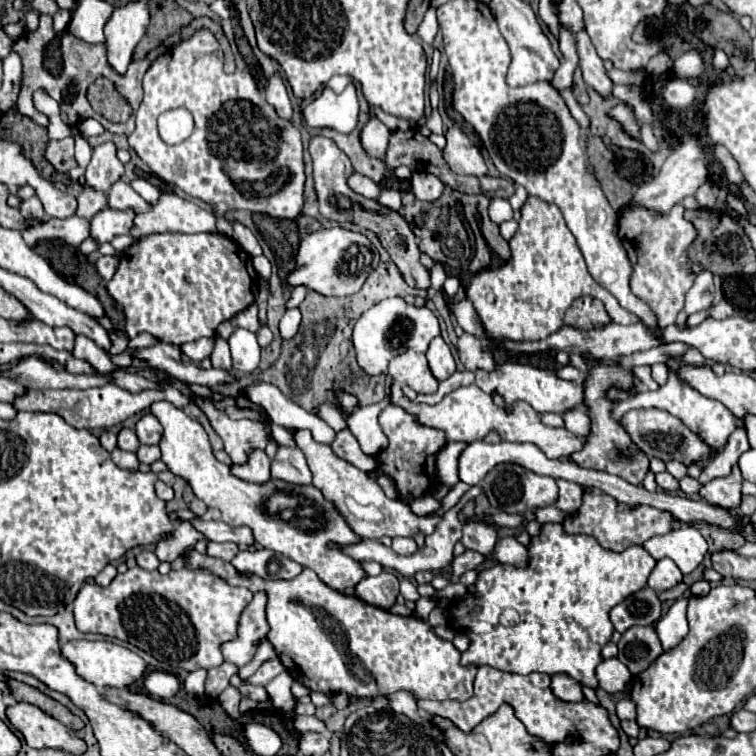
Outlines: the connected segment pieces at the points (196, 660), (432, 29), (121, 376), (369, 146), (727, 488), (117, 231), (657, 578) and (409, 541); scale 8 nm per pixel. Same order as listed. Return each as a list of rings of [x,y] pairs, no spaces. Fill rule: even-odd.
[[[140,566],[128,568],[128,572],[118,574],[108,586],[96,582],[86,582],[74,600],[74,618],[80,632],[96,632],[104,636],[130,642],[156,660],[182,670],[198,668],[216,668],[224,662],[220,646],[238,636],[238,622],[242,610],[252,600],[252,592],[242,586],[232,586],[224,578],[212,574],[210,570],[170,570],[162,576],[158,570],[142,570]]]
[[[430,8],[430,10],[426,12],[426,16],[424,16],[424,20],[422,20],[420,28],[418,28],[418,36],[420,36],[420,40],[422,40],[422,42],[426,42],[426,44],[432,44],[434,42],[434,36],[436,36],[436,32],[438,32],[436,10],[434,10],[434,8]]]
[[[122,370],[112,372],[112,378],[114,378],[114,384],[118,384],[118,386],[130,390],[130,392],[139,392],[140,390],[159,387],[155,382],[150,382],[150,380],[142,378],[142,376],[128,374],[128,372],[122,372]]]
[[[370,118],[368,124],[362,128],[362,146],[364,150],[368,150],[370,156],[382,158],[386,152],[388,138],[390,138],[390,130],[378,118]]]
[[[734,466],[730,476],[714,478],[714,480],[702,484],[700,496],[720,508],[738,508],[740,498],[742,498],[740,486],[742,486],[742,474],[740,474],[740,468]]]
[[[132,208],[102,210],[102,212],[98,212],[98,216],[92,218],[90,236],[96,238],[98,242],[112,242],[114,236],[130,232],[130,228],[134,226],[134,216],[136,216],[136,212]]]
[[[662,558],[662,560],[658,560],[654,572],[650,574],[648,586],[656,592],[664,592],[664,590],[674,588],[678,582],[682,582],[680,568],[670,558]]]
[[[392,538],[392,550],[402,554],[402,556],[410,556],[418,550],[414,538]]]

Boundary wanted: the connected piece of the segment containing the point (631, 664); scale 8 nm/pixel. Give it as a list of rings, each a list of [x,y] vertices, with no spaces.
[[[632,626],[618,642],[618,660],[630,668],[632,674],[644,672],[662,652],[654,626]]]

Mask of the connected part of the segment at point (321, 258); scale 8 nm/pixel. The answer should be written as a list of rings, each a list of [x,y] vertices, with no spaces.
[[[340,226],[322,228],[312,234],[306,234],[300,240],[296,252],[296,268],[288,274],[286,282],[292,288],[306,286],[308,290],[314,290],[322,296],[346,298],[362,288],[368,274],[374,270],[376,262],[378,262],[378,252],[364,234],[350,232]]]

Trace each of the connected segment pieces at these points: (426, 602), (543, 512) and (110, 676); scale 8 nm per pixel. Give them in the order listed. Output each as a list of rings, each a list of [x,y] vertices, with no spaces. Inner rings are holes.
[[[420,598],[420,600],[416,602],[414,616],[422,618],[422,620],[428,624],[428,614],[430,614],[430,610],[432,610],[434,606],[436,606],[436,600],[430,600],[430,598]]]
[[[556,506],[538,508],[538,510],[534,510],[534,514],[536,514],[536,520],[540,524],[546,524],[546,522],[564,522],[564,518],[568,516],[568,512],[562,512]]]
[[[72,640],[62,646],[62,654],[76,666],[76,672],[92,682],[96,688],[128,688],[132,682],[142,678],[148,670],[148,664],[132,650],[126,646],[114,644],[114,642],[105,640]]]

